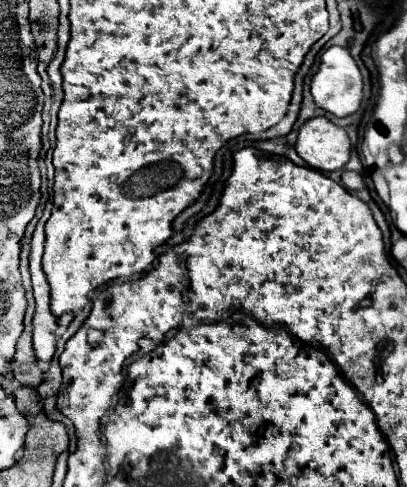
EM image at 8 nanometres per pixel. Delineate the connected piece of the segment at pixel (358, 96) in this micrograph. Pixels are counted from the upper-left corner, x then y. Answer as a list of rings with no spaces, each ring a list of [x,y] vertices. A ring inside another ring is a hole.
[[[330,47],[322,55],[322,63],[318,73],[312,77],[312,97],[316,105],[336,117],[346,117],[358,111],[362,101],[362,75],[356,65],[356,61],[350,57],[350,53],[344,47]]]

